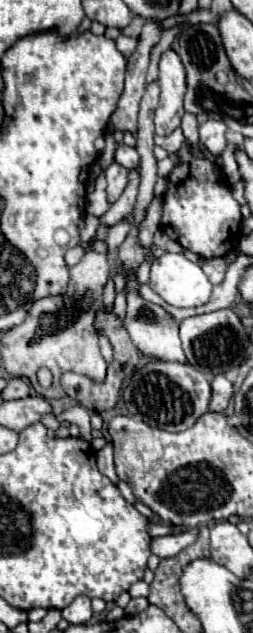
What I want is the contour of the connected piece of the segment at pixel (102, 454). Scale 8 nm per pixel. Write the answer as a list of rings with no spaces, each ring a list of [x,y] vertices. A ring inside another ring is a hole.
[[[106,443],[98,453],[96,453],[96,463],[102,475],[106,475],[112,483],[118,483],[118,475],[114,471],[114,461],[112,461],[112,443]]]

